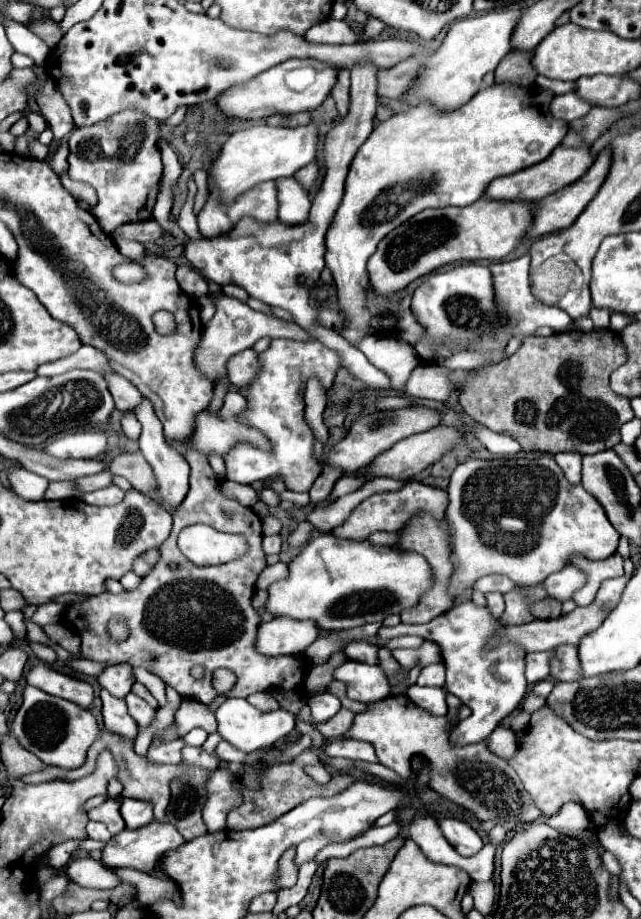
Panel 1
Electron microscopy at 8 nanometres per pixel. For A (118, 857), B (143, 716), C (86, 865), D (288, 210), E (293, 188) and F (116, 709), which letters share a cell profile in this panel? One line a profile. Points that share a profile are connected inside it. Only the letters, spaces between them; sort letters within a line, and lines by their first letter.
A
B
C
D E
F

